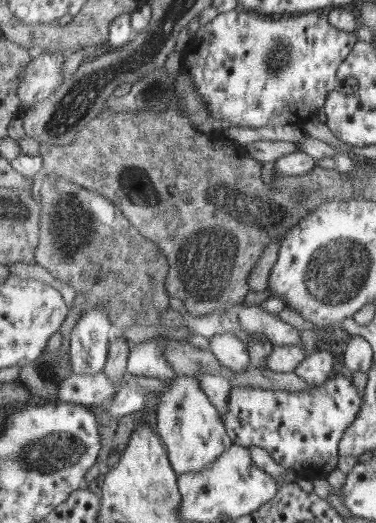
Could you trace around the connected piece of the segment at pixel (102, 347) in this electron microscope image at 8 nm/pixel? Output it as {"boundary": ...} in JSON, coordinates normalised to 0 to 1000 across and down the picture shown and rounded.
{"boundary":[[[269,589],[213,608],[186,646],[186,696],[199,717],[253,719],[282,704],[295,648],[309,633]]]}

